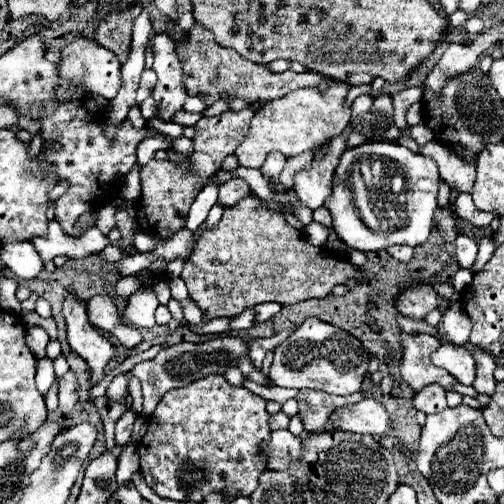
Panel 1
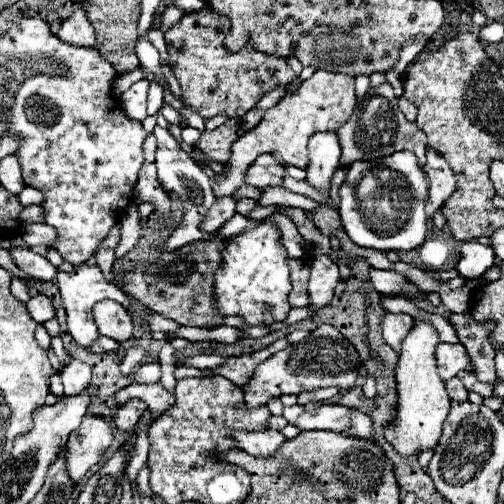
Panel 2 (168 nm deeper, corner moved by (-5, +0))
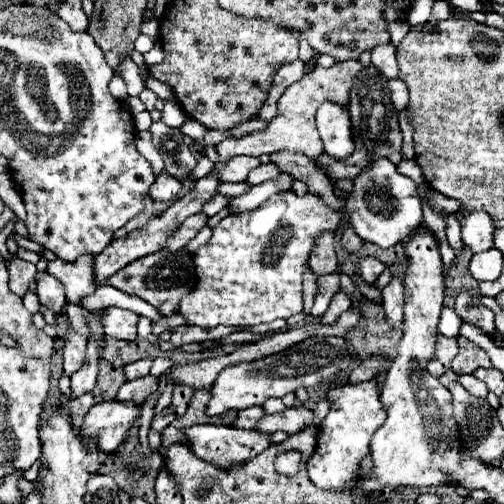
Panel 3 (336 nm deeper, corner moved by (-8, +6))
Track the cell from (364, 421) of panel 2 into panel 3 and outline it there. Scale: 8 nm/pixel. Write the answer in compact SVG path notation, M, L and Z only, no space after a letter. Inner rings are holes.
M364 381L364 383L348 383L328 391L328 399L332 401L330 413L320 423L320 441L312 457L308 459L308 475L312 483L320 489L340 489L344 487L358 471L360 461L370 451L370 439L386 421L384 407L380 403L378 383Z

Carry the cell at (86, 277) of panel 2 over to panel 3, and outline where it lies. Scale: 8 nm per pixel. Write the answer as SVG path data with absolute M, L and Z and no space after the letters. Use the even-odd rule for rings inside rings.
M80 257L76 263L68 263L64 259L54 259L48 263L48 273L62 281L66 289L66 299L74 305L82 305L82 297L94 293L98 289L96 273L94 273L94 257Z

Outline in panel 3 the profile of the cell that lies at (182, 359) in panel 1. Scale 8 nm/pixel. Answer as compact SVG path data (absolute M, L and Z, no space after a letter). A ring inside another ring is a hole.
M140 359L140 361L134 361L134 363L126 365L124 367L124 373L132 381L132 379L138 379L138 377L150 375L150 367L152 367L152 361L150 359Z

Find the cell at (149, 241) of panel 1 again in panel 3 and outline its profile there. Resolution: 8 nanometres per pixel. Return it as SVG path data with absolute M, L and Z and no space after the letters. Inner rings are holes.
M162 121L152 123L150 127L154 145L158 147L164 163L166 163L166 171L176 177L186 191L194 189L194 181L190 179L192 169L196 167L196 155L194 151L184 143L184 137L178 129L172 129L168 125L164 125Z

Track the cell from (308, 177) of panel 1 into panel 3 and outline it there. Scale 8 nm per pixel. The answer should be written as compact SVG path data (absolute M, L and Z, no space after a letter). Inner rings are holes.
M326 103L316 113L316 129L322 139L323 150L336 159L346 159L354 151L350 133L350 117L346 109Z

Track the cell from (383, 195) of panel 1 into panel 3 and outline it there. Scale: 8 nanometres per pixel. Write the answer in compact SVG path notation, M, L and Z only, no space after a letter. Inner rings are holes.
M386 157L376 159L354 179L354 189L346 199L346 213L360 239L386 249L408 239L424 221L418 185L410 177L398 173L398 167Z

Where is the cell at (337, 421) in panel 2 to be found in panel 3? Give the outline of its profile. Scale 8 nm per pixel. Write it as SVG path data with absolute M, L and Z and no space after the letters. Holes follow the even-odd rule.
M298 405L298 407L290 407L284 409L282 413L274 413L274 415L266 415L256 429L266 431L266 433L274 433L274 431L286 431L286 433L296 433L304 427L308 427L314 421L314 411L308 409L306 405Z

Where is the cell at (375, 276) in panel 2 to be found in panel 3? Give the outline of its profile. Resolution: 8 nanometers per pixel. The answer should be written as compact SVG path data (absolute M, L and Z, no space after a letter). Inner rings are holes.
M366 257L360 261L360 275L366 283L374 283L382 271L384 271L384 263L374 257Z

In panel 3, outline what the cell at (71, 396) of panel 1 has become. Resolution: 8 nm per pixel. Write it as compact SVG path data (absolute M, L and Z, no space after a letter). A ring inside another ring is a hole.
M74 329L68 331L66 335L66 347L64 347L64 375L76 373L86 361L86 337L78 335Z

